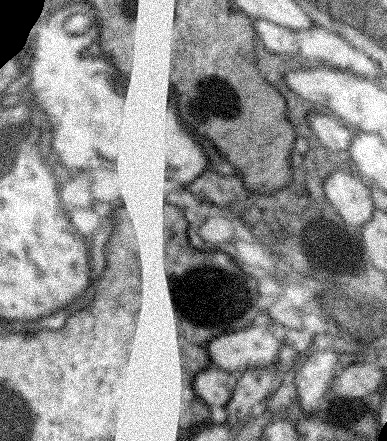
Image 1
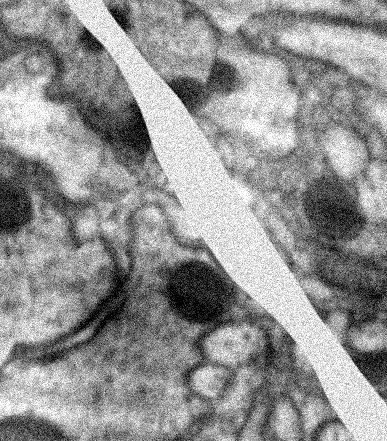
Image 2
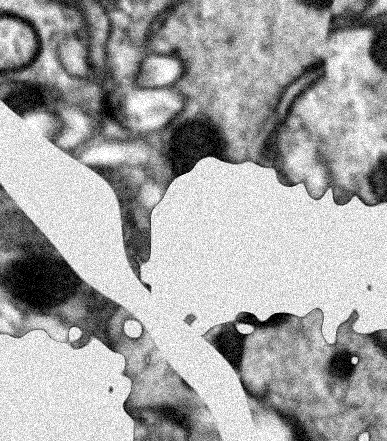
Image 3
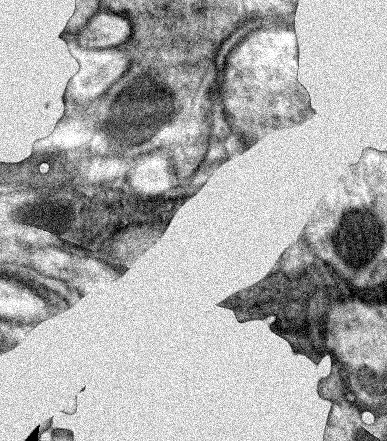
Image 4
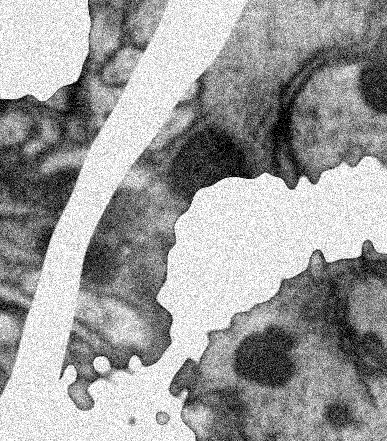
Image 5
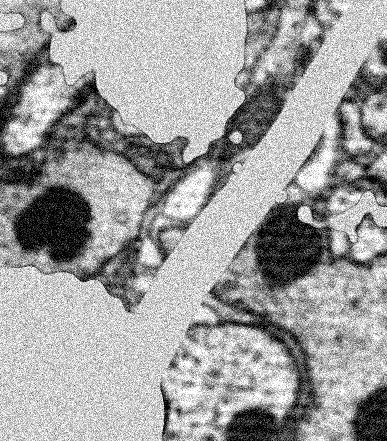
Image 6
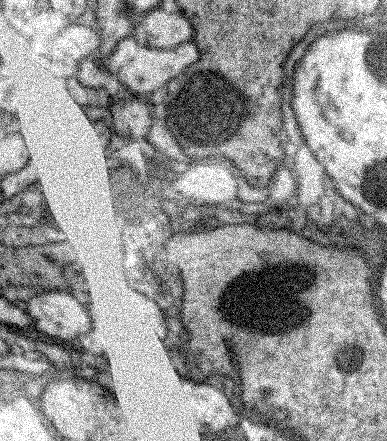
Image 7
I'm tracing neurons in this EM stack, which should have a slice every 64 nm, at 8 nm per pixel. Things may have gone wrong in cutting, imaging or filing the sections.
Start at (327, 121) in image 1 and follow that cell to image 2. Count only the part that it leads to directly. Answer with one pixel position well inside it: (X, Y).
(344, 98)

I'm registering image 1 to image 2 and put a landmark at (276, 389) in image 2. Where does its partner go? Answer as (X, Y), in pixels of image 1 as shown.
(275, 403)

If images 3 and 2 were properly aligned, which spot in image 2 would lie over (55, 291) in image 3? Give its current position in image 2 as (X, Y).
(322, 193)

